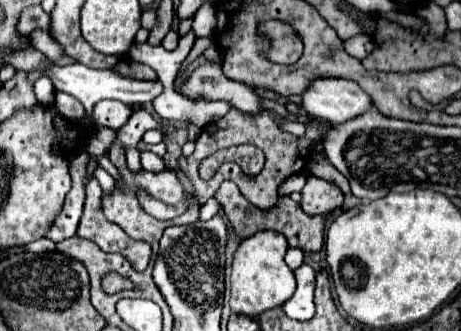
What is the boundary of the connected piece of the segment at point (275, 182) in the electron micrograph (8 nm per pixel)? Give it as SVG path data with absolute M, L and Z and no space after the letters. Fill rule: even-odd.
M234 109L228 111L228 137L210 137L210 139L196 139L196 151L190 155L190 157L180 157L180 169L184 173L188 173L188 177L192 179L196 191L194 191L194 197L200 201L200 203L206 203L210 197L214 197L218 185L224 181L224 179L230 179L238 185L240 193L250 201L254 203L256 207L260 209L268 209L268 207L274 207L276 205L276 199L278 199L278 187L284 179L288 179L290 175L298 173L304 163L312 157L312 151L316 143L322 143L322 135L316 131L318 127L318 119L314 119L314 125L306 125L306 135L304 137L294 137L294 135L288 135L288 133L280 133L280 129L276 127L274 123L274 117L270 117L270 113L260 113L258 117L242 117L242 113L234 113ZM242 143L250 143L250 145L256 145L264 151L266 155L266 163L264 163L264 169L256 175L256 177L248 177L246 173L242 173L242 169L238 169L236 165L222 165L216 175L210 179L210 181L204 181L200 175L198 175L198 167L200 163L216 153L218 149L224 149L224 147L232 147L232 145L242 145Z

